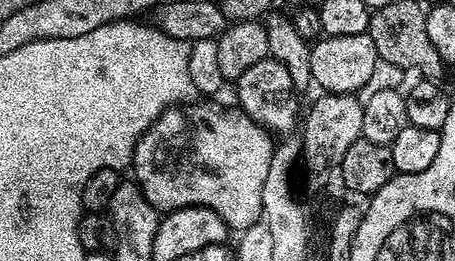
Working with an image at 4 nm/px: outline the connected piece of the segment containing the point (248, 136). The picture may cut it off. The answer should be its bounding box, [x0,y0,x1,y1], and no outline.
[131,99,275,233]

